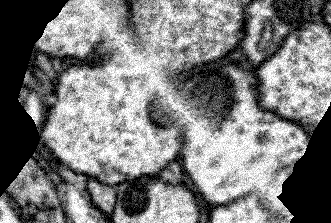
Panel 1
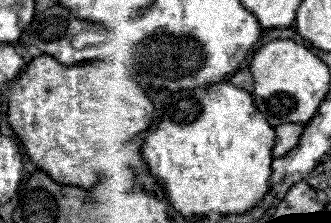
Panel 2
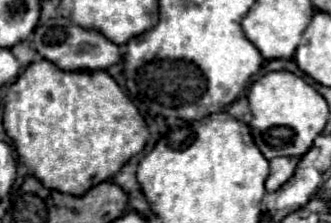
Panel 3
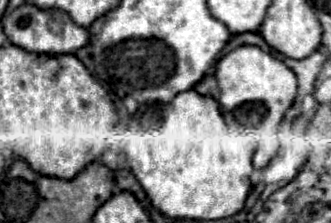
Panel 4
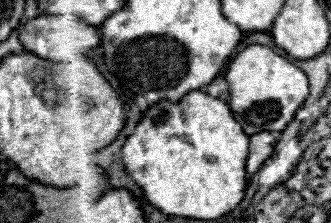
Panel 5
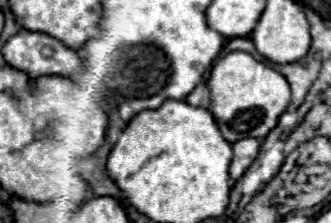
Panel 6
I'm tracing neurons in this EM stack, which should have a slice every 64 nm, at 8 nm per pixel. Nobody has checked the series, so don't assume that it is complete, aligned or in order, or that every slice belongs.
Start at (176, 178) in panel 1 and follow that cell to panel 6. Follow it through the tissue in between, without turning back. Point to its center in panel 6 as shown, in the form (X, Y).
(199, 97)

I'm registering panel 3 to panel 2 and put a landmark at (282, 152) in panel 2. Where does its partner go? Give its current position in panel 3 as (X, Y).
(277, 185)

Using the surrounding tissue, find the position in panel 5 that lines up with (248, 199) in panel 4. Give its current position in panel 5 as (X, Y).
(242, 201)

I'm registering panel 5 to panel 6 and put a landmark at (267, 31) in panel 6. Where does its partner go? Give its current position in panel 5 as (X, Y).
(285, 23)

